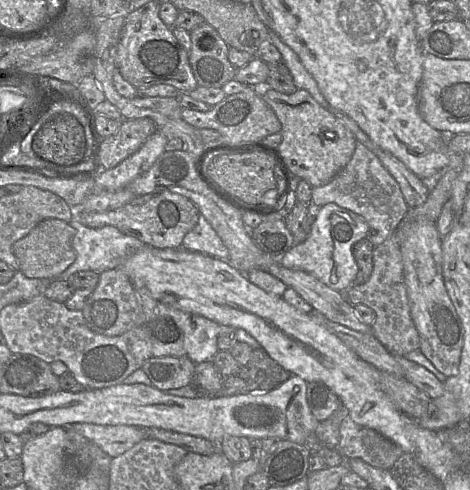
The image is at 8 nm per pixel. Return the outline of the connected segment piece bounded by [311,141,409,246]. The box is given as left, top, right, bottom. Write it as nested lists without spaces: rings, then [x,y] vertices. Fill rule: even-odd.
[[[358,141],[350,161],[333,179],[323,186],[312,187],[311,203],[314,210],[335,203],[363,217],[369,227],[367,239],[374,246],[390,236],[409,210],[397,181],[379,158]]]

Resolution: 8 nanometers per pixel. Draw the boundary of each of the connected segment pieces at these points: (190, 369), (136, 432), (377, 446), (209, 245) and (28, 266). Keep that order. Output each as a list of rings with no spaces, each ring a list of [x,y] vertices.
[[[164,356],[149,358],[141,368],[153,387],[167,391],[191,384],[195,365],[187,356]]]
[[[75,423],[63,428],[95,443],[112,458],[123,454],[146,437],[143,428],[128,425]]]
[[[346,416],[340,425],[340,440],[336,448],[344,459],[361,459],[376,468],[390,470],[397,459],[404,454],[402,449],[379,432],[356,424]]]
[[[201,214],[196,226],[184,236],[181,248],[223,259],[229,264],[228,249]]]
[[[52,218],[42,220],[12,246],[19,271],[28,278],[54,280],[75,261],[76,253],[73,249],[75,235],[76,230],[67,222]]]

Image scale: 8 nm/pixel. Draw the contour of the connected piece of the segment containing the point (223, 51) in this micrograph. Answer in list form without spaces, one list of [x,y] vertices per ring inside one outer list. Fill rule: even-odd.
[[[207,22],[190,31],[189,62],[198,86],[221,88],[235,78],[236,68],[228,58],[227,43]]]

